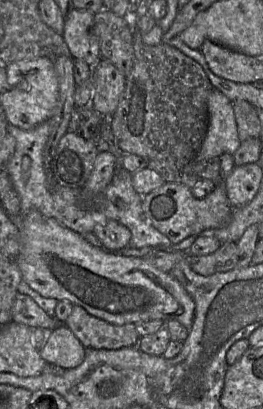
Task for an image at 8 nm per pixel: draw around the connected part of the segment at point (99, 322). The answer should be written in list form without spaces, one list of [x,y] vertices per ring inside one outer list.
[[[73,305],[72,313],[63,323],[85,348],[118,350],[137,347],[140,335],[135,324],[113,325]]]

